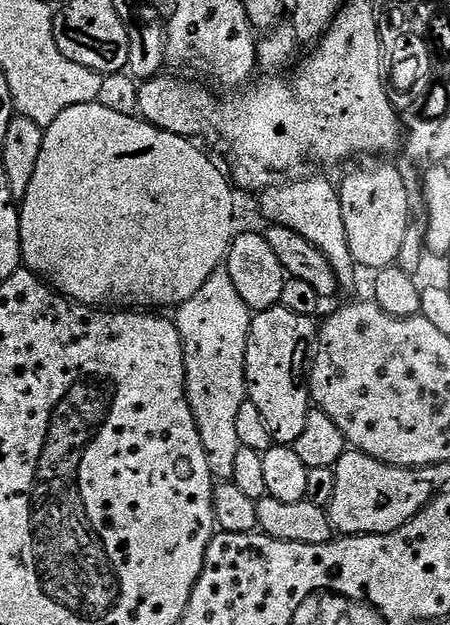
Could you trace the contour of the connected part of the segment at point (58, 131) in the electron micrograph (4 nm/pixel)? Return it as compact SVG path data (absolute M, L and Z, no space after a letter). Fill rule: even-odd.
M92 101L86 105L67 107L55 123L44 126L43 151L39 151L39 163L35 163L35 175L27 187L27 195L20 198L21 210L21 259L27 268L40 277L62 297L67 297L78 305L112 307L117 311L173 311L177 306L187 303L207 279L217 269L226 264L229 248L235 236L233 216L237 205L233 202L234 186L230 178L200 149L200 144L190 138L180 137L171 131L163 131L150 121L137 115L119 115L108 103Z

